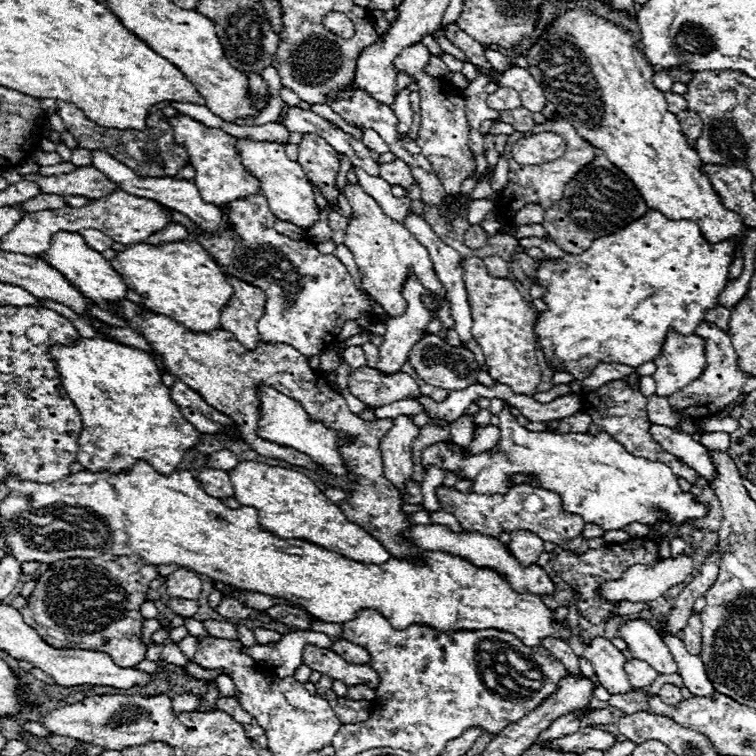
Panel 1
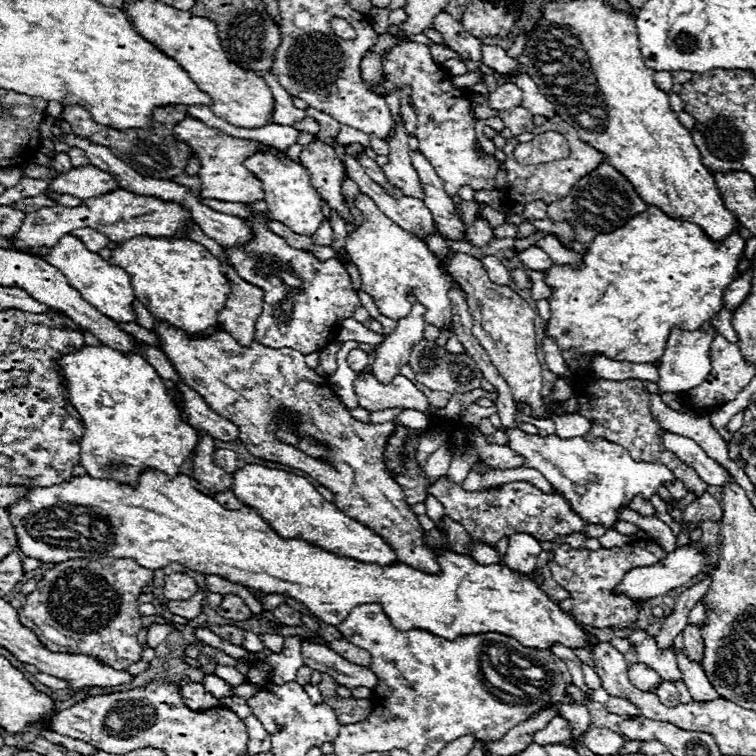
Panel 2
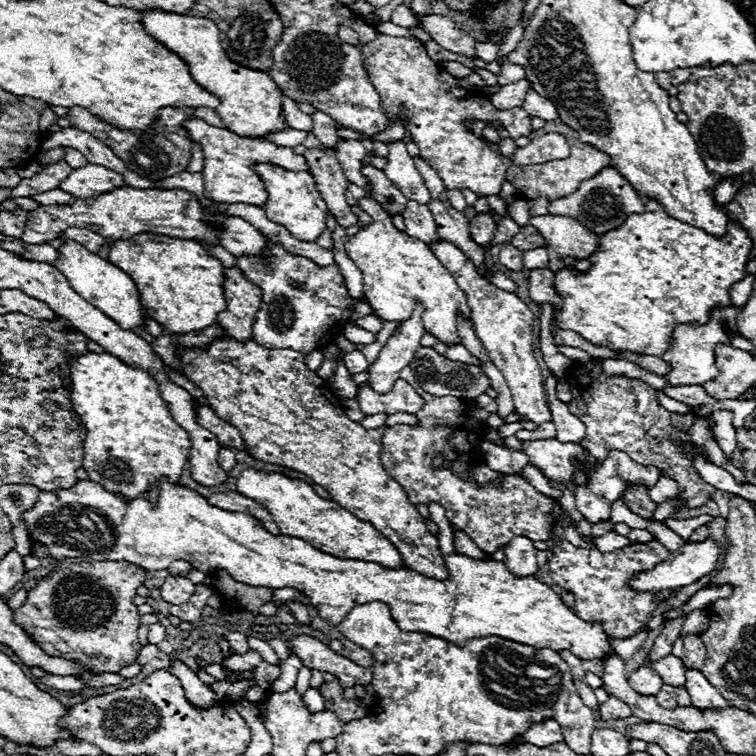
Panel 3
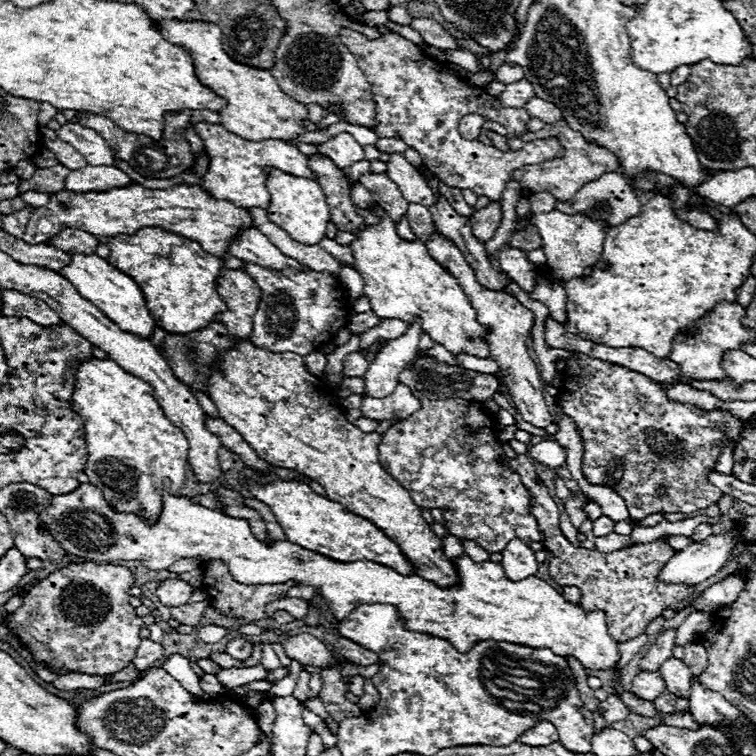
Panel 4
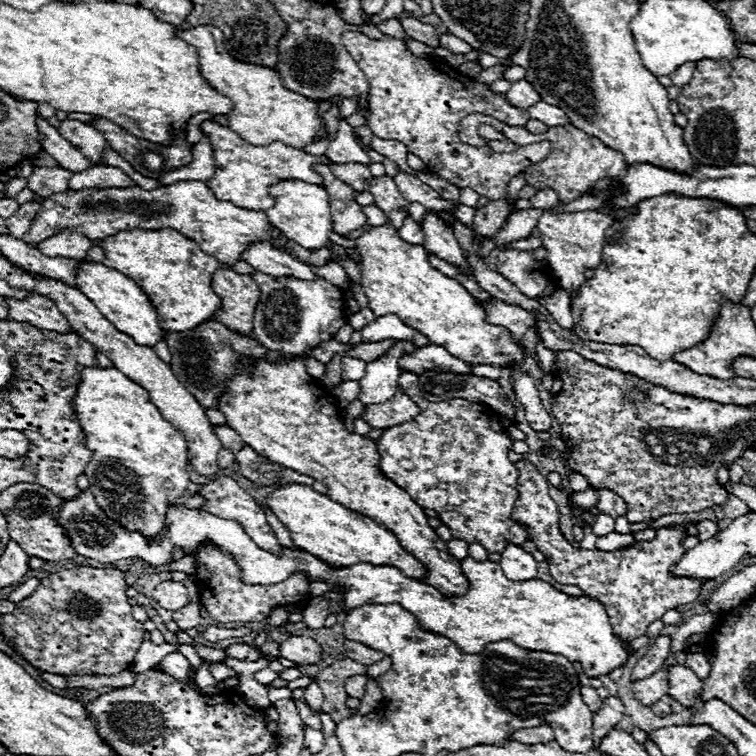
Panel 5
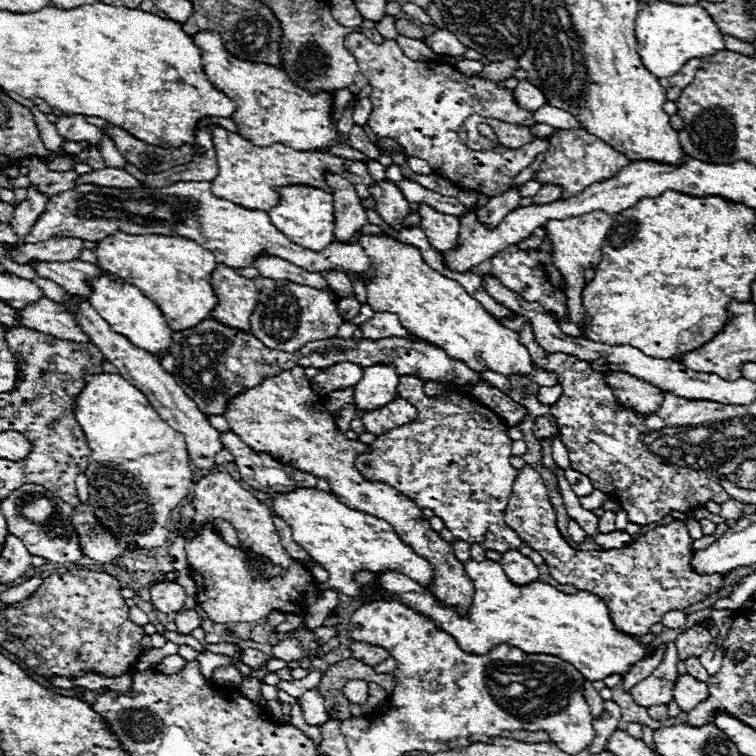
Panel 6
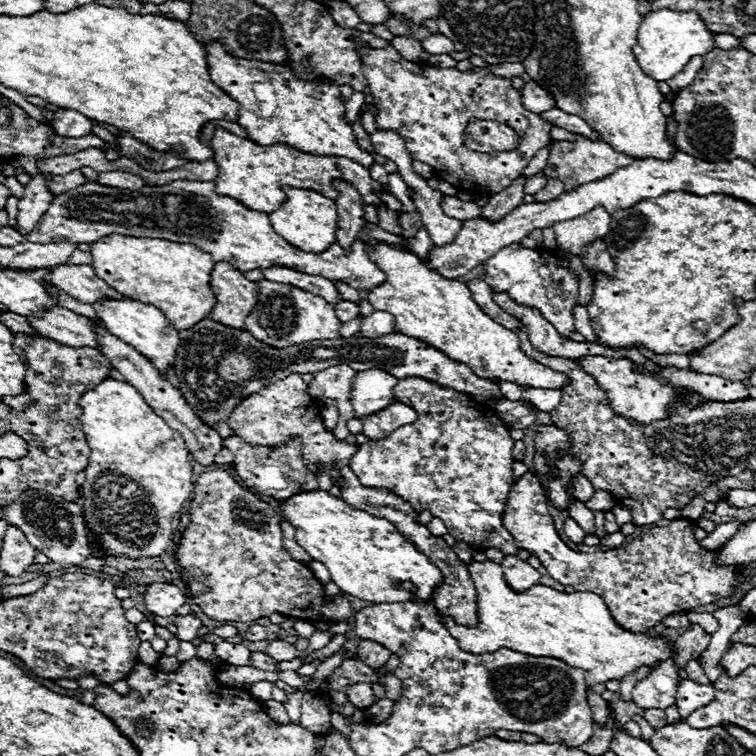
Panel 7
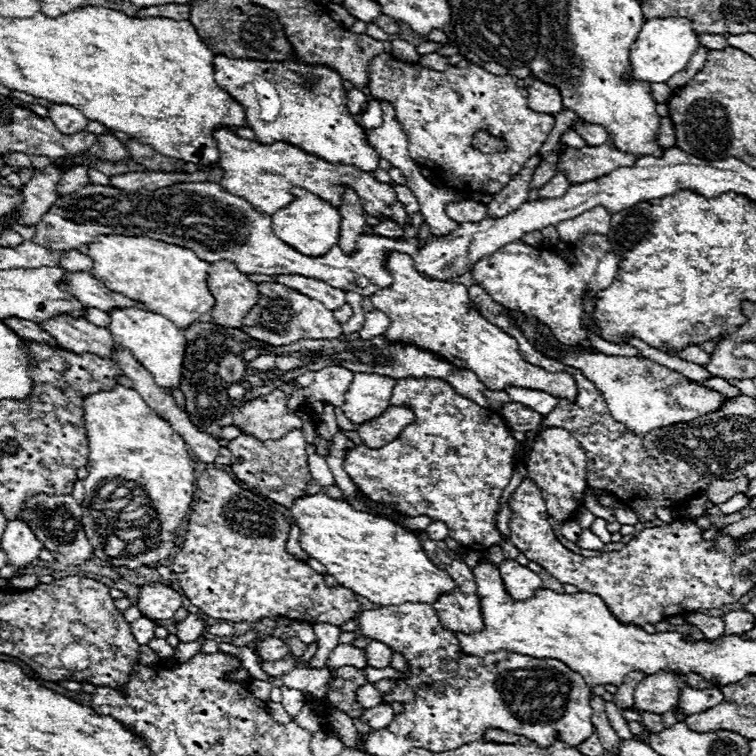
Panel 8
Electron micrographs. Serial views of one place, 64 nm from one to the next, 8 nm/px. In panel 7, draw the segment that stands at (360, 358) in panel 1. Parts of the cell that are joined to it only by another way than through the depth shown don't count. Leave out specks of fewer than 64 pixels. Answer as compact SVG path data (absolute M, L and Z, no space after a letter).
M338 364L334 368L314 372L314 380L308 384L310 396L314 396L314 400L324 400L324 398L338 400L339 419L334 430L338 440L346 439L349 434L346 422L354 418L354 408L348 396L350 396L352 380L356 374L358 372L352 370L348 364Z

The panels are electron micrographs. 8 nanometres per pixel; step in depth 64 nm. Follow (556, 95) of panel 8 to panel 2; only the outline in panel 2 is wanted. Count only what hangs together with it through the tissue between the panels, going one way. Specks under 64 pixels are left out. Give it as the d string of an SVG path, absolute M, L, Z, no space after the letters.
M504 84L496 88L488 98L488 104L494 110L510 110L520 106L520 102L522 102L522 90L516 88L514 84Z

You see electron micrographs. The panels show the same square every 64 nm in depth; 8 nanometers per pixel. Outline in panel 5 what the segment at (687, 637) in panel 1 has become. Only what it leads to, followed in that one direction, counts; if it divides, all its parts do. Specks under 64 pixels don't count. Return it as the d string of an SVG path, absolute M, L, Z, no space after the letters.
M686 652L686 666L692 668L698 678L706 678L710 674L710 662L704 652Z

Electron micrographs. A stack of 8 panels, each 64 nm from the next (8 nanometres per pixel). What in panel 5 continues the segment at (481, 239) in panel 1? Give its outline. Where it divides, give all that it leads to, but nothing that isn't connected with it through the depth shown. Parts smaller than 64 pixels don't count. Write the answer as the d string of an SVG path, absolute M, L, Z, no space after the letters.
M504 198L502 200L490 200L486 206L476 208L474 232L478 236L486 236L486 238L494 236L502 228L508 214L510 214L510 208L508 208L508 202Z

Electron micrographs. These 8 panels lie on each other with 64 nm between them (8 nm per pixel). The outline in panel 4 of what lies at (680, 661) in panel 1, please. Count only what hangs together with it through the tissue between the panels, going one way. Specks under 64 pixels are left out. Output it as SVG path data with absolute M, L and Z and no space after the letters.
M698 676L692 678L690 712L694 712L696 720L726 720L726 716L742 716L742 712L718 696L718 692L708 690Z

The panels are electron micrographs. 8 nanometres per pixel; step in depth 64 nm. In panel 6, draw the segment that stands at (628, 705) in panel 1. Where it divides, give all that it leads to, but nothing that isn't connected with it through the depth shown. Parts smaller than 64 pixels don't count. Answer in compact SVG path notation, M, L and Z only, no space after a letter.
M614 700L604 702L604 712L600 718L594 718L594 740L590 744L590 752L602 752L606 750L606 740L608 736L616 730L616 724L622 716L622 708Z

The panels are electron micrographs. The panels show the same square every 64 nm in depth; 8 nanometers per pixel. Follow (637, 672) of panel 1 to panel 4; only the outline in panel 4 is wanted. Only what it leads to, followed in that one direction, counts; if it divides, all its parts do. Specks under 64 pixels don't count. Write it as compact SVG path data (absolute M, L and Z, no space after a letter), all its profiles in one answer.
M638 672L632 680L632 692L642 700L656 700L666 690L666 684L658 672Z

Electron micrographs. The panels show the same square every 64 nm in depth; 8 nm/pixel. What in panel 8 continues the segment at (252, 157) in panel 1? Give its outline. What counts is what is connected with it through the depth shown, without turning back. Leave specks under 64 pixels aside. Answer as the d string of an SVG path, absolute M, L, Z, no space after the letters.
M292 188L294 200L286 206L280 208L278 212L272 214L272 226L274 234L280 240L286 240L292 248L298 248L298 252L306 252L306 256L324 256L334 244L338 244L338 228L340 228L340 214L338 210L324 202L322 198L302 190L302 188Z

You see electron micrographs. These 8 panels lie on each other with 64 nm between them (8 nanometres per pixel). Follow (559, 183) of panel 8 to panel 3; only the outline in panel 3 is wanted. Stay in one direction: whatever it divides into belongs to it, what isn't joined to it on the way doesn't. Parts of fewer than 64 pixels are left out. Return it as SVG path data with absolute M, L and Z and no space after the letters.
M534 198L534 200L530 200L528 202L528 206L530 206L530 216L544 216L544 214L548 214L548 200L546 198Z

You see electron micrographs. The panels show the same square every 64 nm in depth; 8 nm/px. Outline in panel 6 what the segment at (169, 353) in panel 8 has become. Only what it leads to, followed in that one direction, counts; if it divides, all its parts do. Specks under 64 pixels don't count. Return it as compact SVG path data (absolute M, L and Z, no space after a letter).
M98 274L92 282L92 292L90 292L90 304L98 310L98 314L114 328L114 332L126 336L132 344L138 344L138 348L146 348L148 352L158 352L168 350L170 340L172 340L172 330L166 326L166 320L158 306L146 298L134 284L122 282L122 280L110 280L106 274Z

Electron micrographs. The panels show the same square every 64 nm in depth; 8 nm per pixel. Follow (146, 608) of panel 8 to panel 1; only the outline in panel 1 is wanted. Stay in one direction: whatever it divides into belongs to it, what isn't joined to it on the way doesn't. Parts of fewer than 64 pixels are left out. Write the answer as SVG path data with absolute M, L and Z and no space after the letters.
M178 568L170 576L166 576L166 592L174 598L186 598L186 600L198 600L202 592L202 580L196 572Z

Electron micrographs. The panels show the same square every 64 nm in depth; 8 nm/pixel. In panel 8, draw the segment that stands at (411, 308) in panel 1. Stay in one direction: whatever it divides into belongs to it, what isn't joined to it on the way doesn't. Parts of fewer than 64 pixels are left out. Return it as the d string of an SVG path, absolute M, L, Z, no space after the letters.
M374 372L354 374L350 392L346 394L348 398L344 404L344 414L354 420L354 424L362 424L374 416L380 416L390 406L394 384L394 378Z

